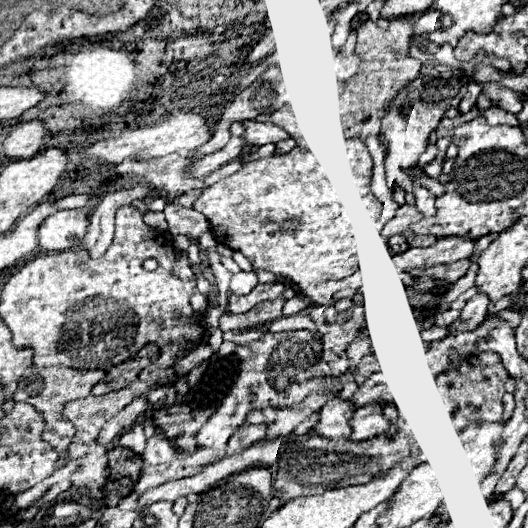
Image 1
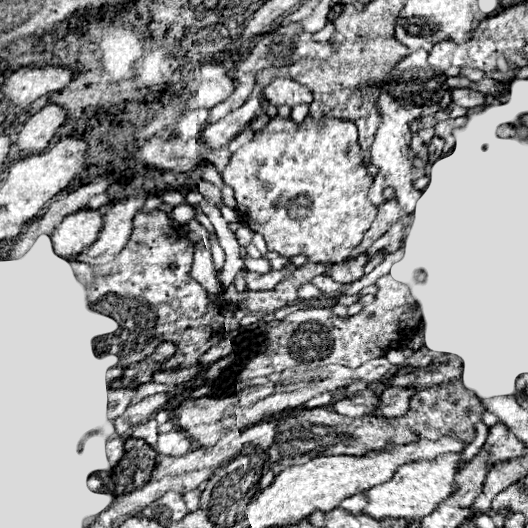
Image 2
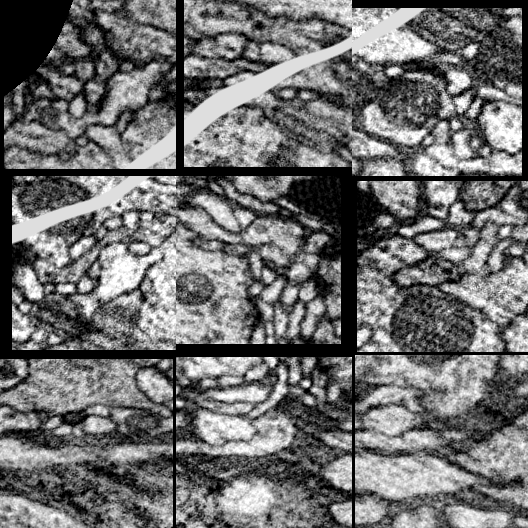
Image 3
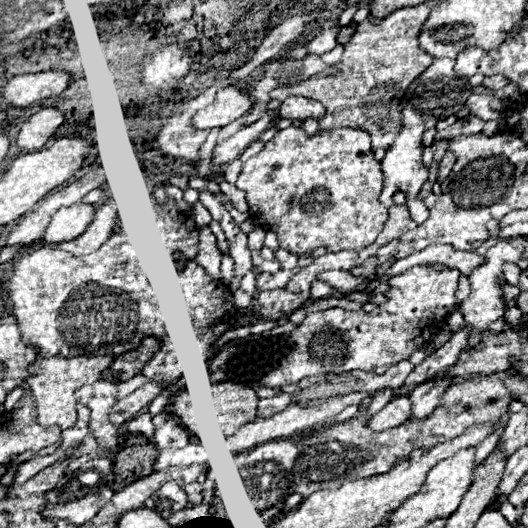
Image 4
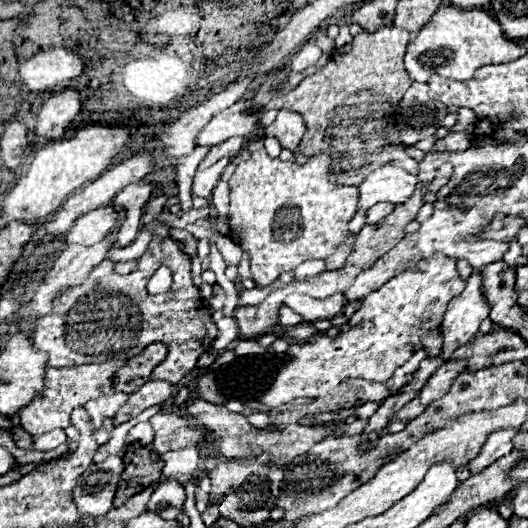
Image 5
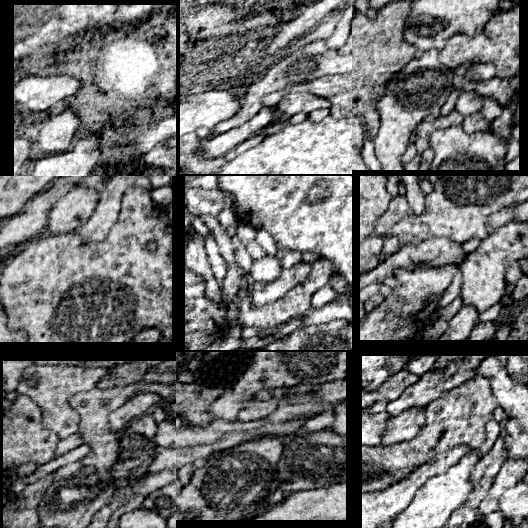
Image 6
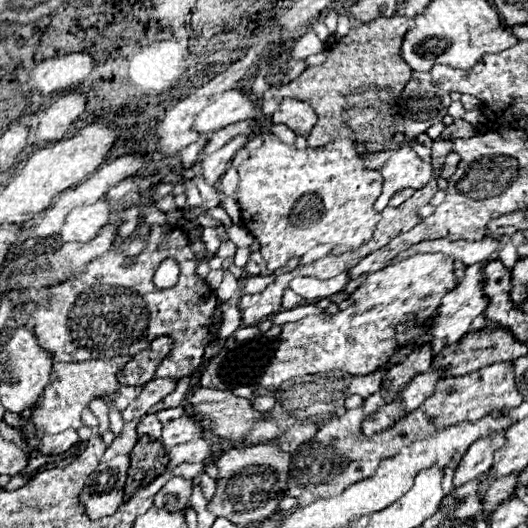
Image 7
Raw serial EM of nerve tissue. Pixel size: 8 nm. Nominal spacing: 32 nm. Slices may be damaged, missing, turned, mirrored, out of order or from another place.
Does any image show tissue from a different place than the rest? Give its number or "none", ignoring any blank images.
none

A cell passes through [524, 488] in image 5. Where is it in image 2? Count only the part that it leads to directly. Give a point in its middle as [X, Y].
[514, 527]

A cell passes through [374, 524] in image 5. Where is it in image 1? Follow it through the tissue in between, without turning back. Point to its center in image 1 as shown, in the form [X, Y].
[428, 486]

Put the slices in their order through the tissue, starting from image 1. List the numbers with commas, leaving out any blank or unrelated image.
1, 6, 2, 4, 3, 7, 5

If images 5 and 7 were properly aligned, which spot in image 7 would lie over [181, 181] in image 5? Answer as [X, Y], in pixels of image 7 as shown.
[184, 171]

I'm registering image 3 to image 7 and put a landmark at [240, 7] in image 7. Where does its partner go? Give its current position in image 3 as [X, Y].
[135, 493]

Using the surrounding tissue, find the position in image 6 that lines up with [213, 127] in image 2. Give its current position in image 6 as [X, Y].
[211, 144]

